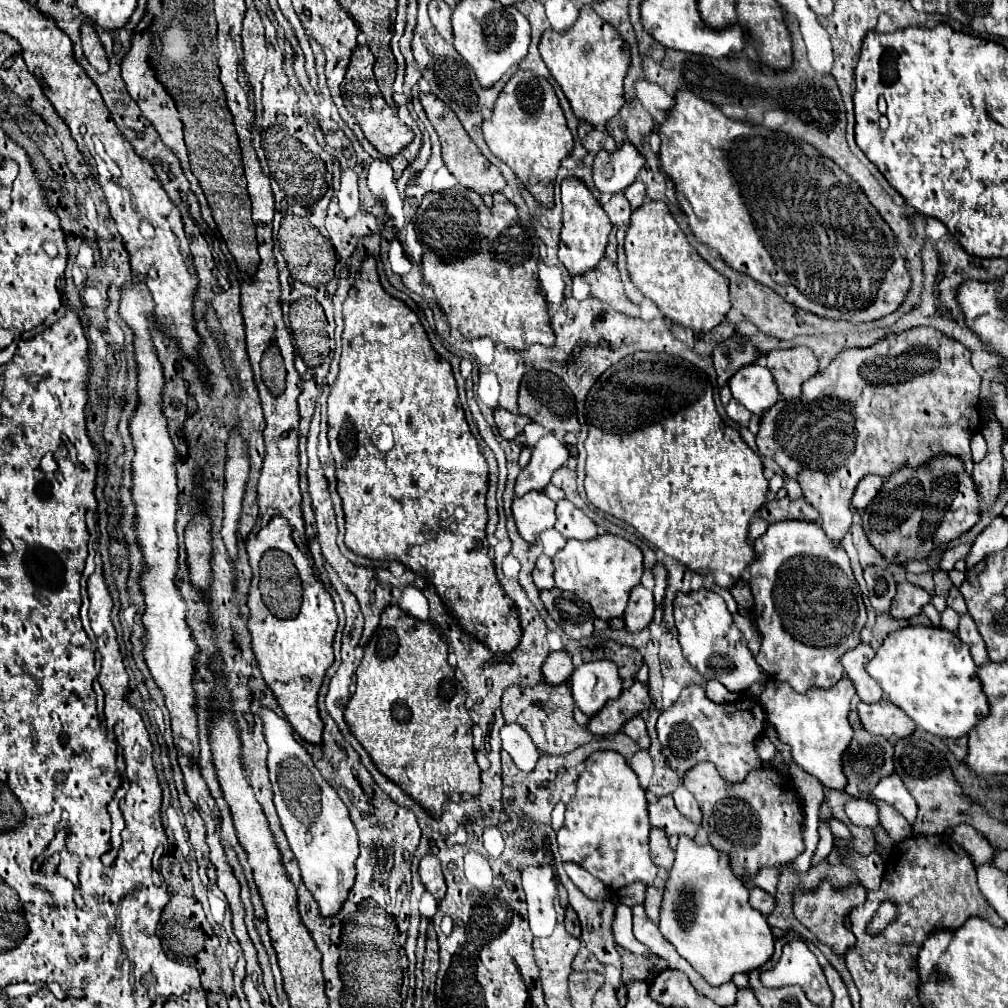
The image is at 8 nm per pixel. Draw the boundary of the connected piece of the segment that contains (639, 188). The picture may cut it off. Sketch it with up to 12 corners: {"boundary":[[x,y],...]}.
{"boundary":[[634,181],[626,193],[632,209],[646,199],[642,181]]}

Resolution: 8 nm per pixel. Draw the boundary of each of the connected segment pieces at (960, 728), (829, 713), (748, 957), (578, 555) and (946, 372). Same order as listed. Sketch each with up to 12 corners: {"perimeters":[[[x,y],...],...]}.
{"perimeters":[[[948,629],[894,631],[866,667],[942,739],[990,713]],[[768,681],[766,719],[794,761],[844,791],[856,689]],[[680,837],[660,931],[710,985],[774,953],[730,859]],[[610,533],[554,555],[556,587],[624,615],[642,551]],[[924,327],[760,421],[832,541],[864,475],[970,461],[980,375]]]}

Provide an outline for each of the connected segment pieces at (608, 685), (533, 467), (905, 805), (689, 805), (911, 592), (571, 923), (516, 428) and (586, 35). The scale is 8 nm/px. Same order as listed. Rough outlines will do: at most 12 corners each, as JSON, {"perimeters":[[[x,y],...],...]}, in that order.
{"perimeters":[[[612,661],[576,667],[570,689],[592,717],[620,697],[622,679]],[[544,435],[516,481],[516,495],[544,493],[568,447]],[[888,775],[872,791],[906,817],[916,821],[914,797],[898,775]],[[684,785],[672,793],[678,811],[700,823],[702,811]],[[908,581],[898,585],[894,619],[918,615],[930,593]],[[566,907],[566,931],[580,937],[580,921],[572,907]],[[506,409],[494,413],[498,431],[504,439],[514,439],[532,423],[526,415]],[[590,5],[540,53],[578,119],[626,103],[630,45]]]}

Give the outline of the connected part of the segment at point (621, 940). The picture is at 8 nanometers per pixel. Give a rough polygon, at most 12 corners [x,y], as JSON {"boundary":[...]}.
{"boundary":[[616,905],[614,937],[636,955],[652,955],[632,933],[632,909]]}

